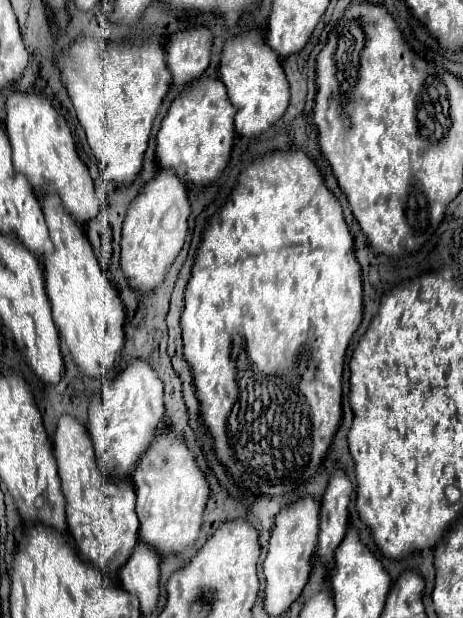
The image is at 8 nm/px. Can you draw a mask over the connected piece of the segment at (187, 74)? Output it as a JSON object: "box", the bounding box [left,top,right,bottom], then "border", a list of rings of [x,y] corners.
{"box":[166,26,212,86],"border":[[[204,26],[196,30],[184,30],[172,36],[166,48],[166,64],[176,86],[198,80],[208,64],[212,50],[212,32]]]}

